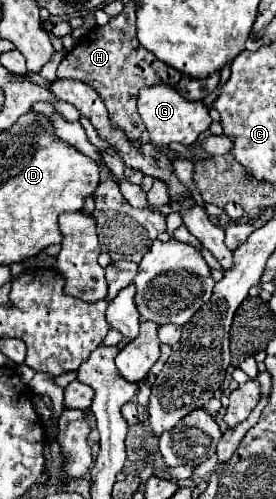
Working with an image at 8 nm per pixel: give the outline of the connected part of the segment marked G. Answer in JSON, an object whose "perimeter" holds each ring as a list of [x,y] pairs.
{"perimeter":[[[156,84],[156,86],[148,86],[148,88],[140,90],[138,112],[146,124],[150,142],[160,148],[172,144],[172,142],[192,144],[212,124],[208,108],[202,102],[190,102],[190,100],[182,98],[174,88],[168,88],[166,84]]]}

